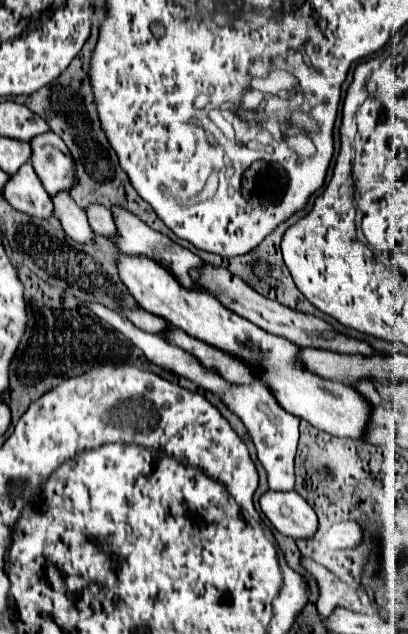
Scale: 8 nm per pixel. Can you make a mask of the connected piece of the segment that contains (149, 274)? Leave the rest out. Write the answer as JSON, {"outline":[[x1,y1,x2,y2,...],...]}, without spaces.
{"outline":[[121,254,119,276,127,284,139,306,147,312,165,318,189,336,195,336,207,344,215,344,215,348,235,352,237,356,251,360,251,364,263,364,261,380,275,388,275,396,279,396,279,404,283,404,287,412,299,416,301,420,307,420,315,428,333,436,363,440,371,418,369,402,351,386,331,384,329,380,319,380,319,376,311,376,311,372,303,372,303,368,295,368,293,362,297,346,293,342,265,332,257,324,225,308,215,296,207,292,187,292,179,282,175,282,175,276,171,276,167,268,161,268,161,264,155,264,145,256]]}

